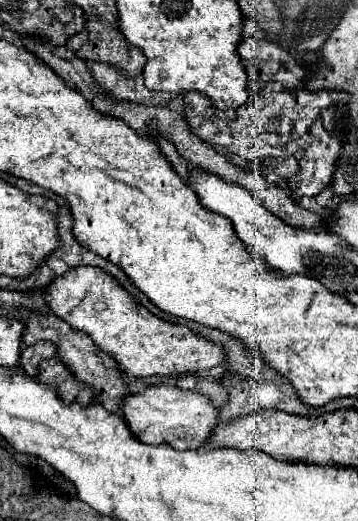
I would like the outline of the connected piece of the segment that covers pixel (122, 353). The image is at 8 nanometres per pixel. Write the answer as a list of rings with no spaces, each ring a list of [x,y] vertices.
[[[81,266],[67,270],[43,290],[43,298],[57,318],[65,320],[73,330],[85,332],[127,376],[175,378],[179,374],[209,370],[219,366],[225,358],[221,346],[193,334],[185,326],[165,322],[163,318],[151,314],[147,308],[137,304],[129,292],[113,280],[113,276],[105,276],[99,268]]]

